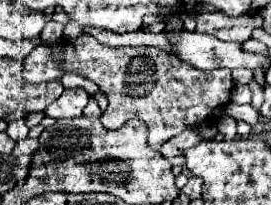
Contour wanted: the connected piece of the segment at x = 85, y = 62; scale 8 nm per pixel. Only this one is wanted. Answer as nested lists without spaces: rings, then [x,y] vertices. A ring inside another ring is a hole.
[[[83,33],[77,39],[63,39],[57,47],[61,57],[59,63],[55,61],[55,47],[37,45],[25,59],[23,79],[29,83],[43,83],[55,81],[63,73],[79,73],[91,79],[109,99],[101,123],[107,129],[119,129],[131,115],[139,115],[149,127],[149,145],[155,151],[159,151],[169,137],[179,135],[195,123],[209,121],[215,107],[229,103],[229,93],[233,89],[229,69],[201,73],[159,47],[107,47],[89,33]]]

